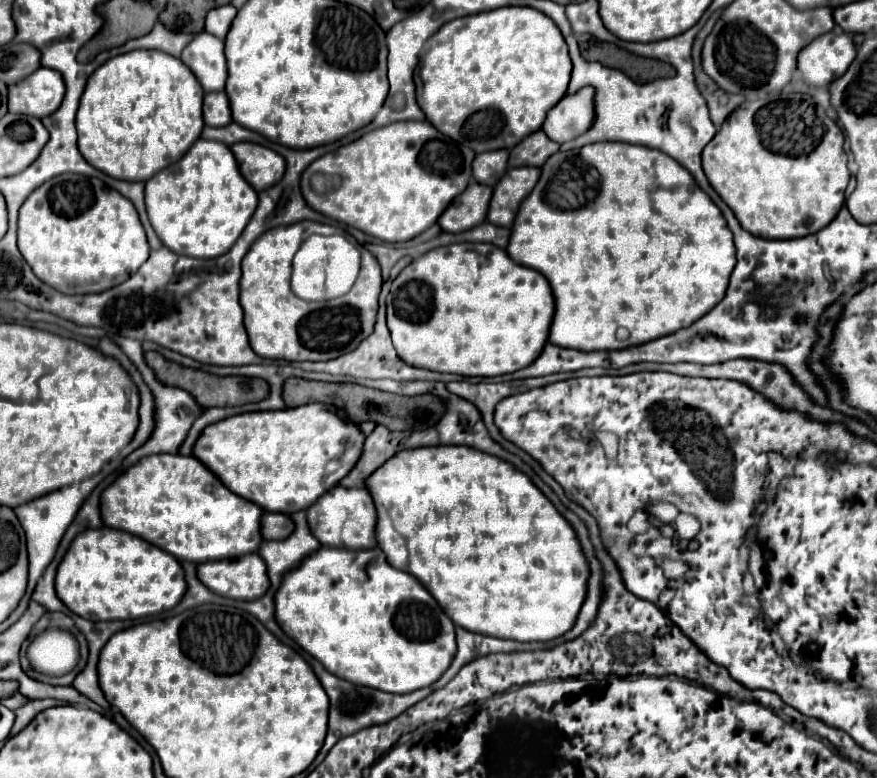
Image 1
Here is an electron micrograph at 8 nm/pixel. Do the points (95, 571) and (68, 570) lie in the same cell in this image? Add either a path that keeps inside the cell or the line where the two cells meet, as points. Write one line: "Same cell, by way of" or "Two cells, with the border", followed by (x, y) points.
Same cell, by way of (81, 573)

